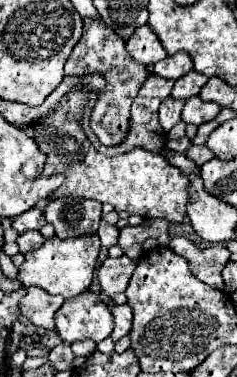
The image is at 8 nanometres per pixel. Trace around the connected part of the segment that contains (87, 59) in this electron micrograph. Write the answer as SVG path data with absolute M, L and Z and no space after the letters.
M84 20L84 34L82 34L80 42L74 46L70 58L64 66L66 76L84 76L90 72L104 74L106 81L105 89L99 93L94 110L92 110L90 126L104 146L118 144L124 136L108 134L108 132L124 132L126 130L128 120L130 120L130 104L136 98L138 88L150 74L146 72L144 66L136 66L136 62L130 58L126 50L124 40L118 34L114 34L114 30L110 34L110 28L102 20Z

